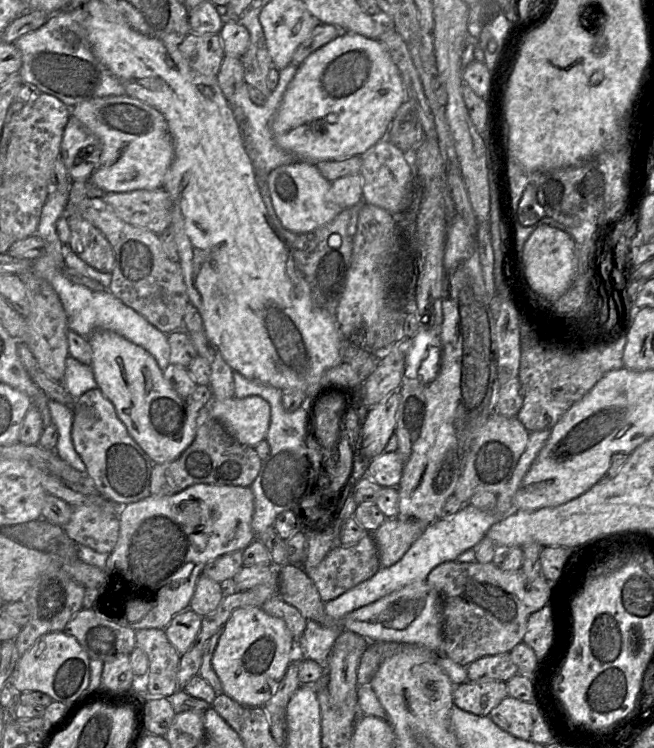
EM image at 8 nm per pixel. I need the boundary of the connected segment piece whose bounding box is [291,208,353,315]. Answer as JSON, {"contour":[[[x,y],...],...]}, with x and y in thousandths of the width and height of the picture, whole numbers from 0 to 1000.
{"contour":[[[526,279],[503,298],[456,314],[445,326],[451,353],[472,381],[479,405],[511,421],[524,394],[538,342],[538,317],[532,313],[537,279]]]}

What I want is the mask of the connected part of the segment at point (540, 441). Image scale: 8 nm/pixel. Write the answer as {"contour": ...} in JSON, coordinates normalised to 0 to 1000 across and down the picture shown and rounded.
{"contour":[[[841,575],[812,578],[804,599],[795,610],[783,638],[758,662],[755,682],[734,682],[720,674],[711,674],[696,687],[670,693],[651,703],[645,715],[628,729],[615,746],[596,758],[581,758],[564,774],[549,779],[515,799],[495,806],[500,825],[520,830],[529,821],[564,809],[581,799],[638,777],[650,777],[654,767],[670,755],[694,750],[711,735],[722,734],[743,714],[748,706],[784,683],[784,664],[797,648],[815,616],[841,583]]]}

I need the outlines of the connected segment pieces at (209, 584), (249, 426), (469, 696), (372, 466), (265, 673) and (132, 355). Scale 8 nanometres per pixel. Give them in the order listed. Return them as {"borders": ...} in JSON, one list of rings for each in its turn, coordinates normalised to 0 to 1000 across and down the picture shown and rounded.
{"borders":[[[[306,769],[289,813],[310,825],[327,817],[347,791],[346,783]]],[[[399,531],[324,533],[317,544],[323,556],[369,594],[388,599],[405,588],[413,566],[413,543]]],[[[761,909],[711,910],[696,917],[693,925],[696,944],[732,957],[746,957],[774,932],[775,914]]],[[[607,603],[584,604],[569,614],[560,630],[560,636],[584,651],[604,652],[609,650],[618,616]]],[[[381,810],[362,813],[355,818],[341,837],[323,885],[343,928],[372,944],[402,945],[424,921],[439,890],[448,885],[451,872],[453,860],[437,833],[428,826],[408,821],[399,811]]],[[[147,441],[135,455],[148,519],[173,540],[197,582],[235,620],[271,614],[298,586],[301,544],[261,519],[237,479],[217,464],[165,441]]]]}

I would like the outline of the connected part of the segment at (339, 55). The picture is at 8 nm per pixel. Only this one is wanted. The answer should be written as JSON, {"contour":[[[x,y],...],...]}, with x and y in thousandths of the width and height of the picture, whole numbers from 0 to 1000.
{"contour":[[[521,43],[456,88],[416,159],[414,174],[424,194],[453,206],[459,214],[477,218],[521,215],[538,209],[554,209],[589,186],[607,147],[619,134],[613,100],[584,57],[575,51]]]}

